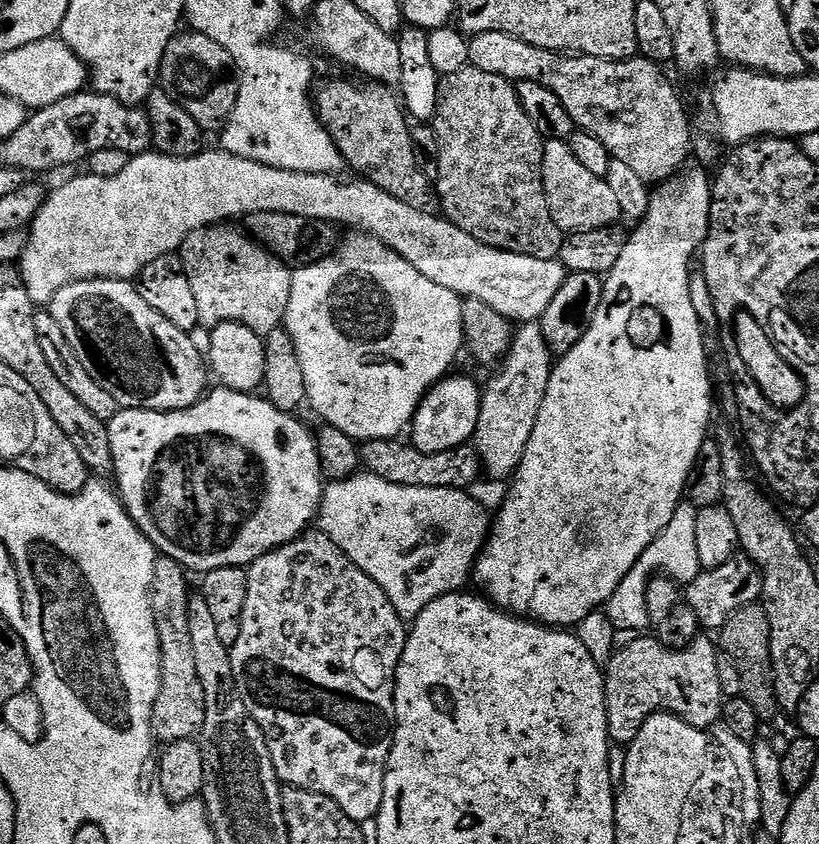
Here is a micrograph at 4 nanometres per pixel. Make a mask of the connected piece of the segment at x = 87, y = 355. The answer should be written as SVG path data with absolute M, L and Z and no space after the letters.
M83 280L67 284L62 290L58 290L58 294L54 294L50 311L53 318L57 320L58 326L62 326L62 334L66 334L66 342L70 342L70 346L74 346L74 354L78 354L78 362L82 362L82 366L86 366L87 372L94 377L94 382L98 382L98 386L102 386L102 390L109 392L119 402L121 409L137 408L151 412L181 412L187 408L193 408L199 400L204 399L209 391L210 372L206 367L206 360L201 349L199 352L195 342L192 341L193 337L187 332L178 330L178 326L174 326L174 322L166 322L166 318L162 318L162 314L158 314L158 310L153 310L142 298L142 294L138 294L135 283L127 280Z

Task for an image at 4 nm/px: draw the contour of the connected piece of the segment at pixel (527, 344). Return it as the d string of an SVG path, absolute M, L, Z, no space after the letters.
M524 322L515 329L512 349L499 369L501 372L488 385L483 385L474 447L483 471L496 480L507 481L516 475L530 443L530 434L534 434L538 410L542 410L542 398L546 398L546 386L550 386L553 363L554 353L546 346L539 323Z

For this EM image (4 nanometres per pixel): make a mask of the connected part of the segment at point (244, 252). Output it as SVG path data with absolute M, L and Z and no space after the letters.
M227 223L194 230L179 246L186 278L194 289L198 318L211 330L224 322L250 326L259 336L267 337L281 327L290 306L293 269L272 252L261 248L251 236Z

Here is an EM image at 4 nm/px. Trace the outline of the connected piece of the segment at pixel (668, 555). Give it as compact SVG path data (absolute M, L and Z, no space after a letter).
M681 502L674 518L670 518L670 526L666 526L666 530L662 530L662 534L658 534L658 538L654 538L654 542L650 542L646 554L642 554L642 558L638 558L634 570L630 570L630 574L626 574L626 578L622 578L622 586L618 586L618 590L614 590L614 594L608 599L606 605L610 622L621 633L636 634L649 627L646 586L648 581L657 575L658 570L684 586L694 578L698 578L702 569L698 562L698 545L696 535L694 535L694 525L697 522L698 510L693 504Z

